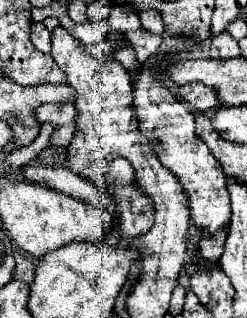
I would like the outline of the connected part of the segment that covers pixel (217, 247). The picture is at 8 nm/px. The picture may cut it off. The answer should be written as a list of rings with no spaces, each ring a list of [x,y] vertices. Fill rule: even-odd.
[[[218,231],[216,235],[202,235],[202,239],[200,239],[202,257],[208,261],[218,261],[224,251],[226,235],[228,235],[228,231]]]

